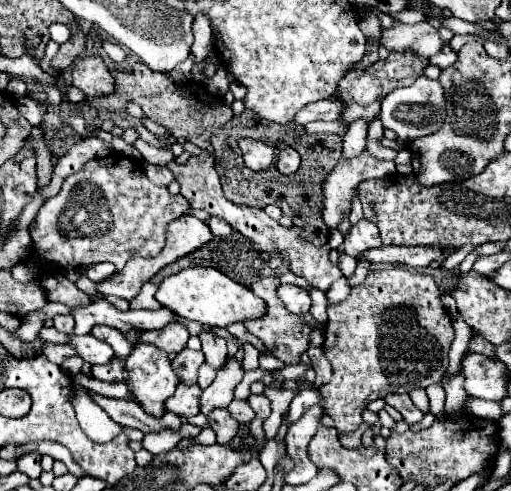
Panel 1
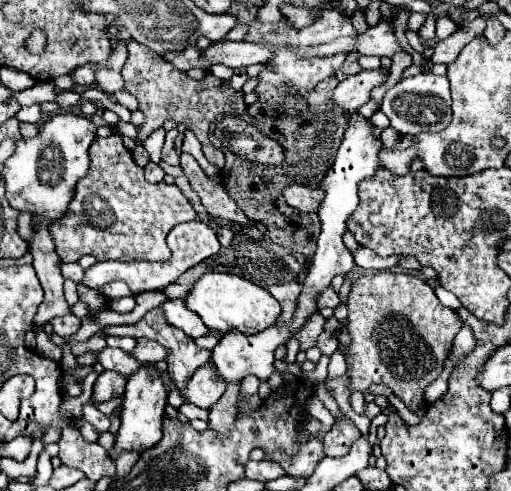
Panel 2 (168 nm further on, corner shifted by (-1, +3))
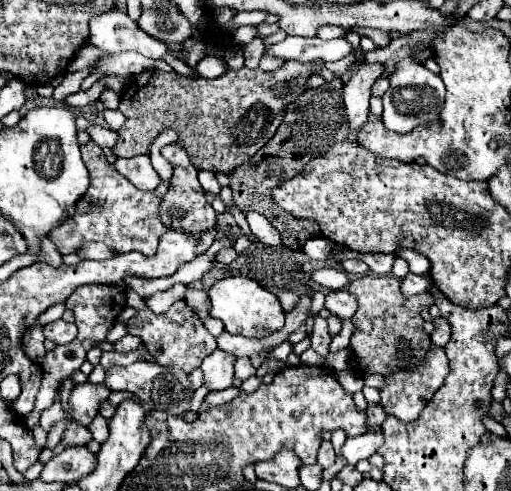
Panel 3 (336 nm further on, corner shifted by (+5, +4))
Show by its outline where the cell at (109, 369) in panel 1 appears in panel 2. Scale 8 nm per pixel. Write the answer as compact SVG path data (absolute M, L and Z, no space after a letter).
M105 370L93 386L91 400L93 402L105 402L105 400L111 400L111 398L119 398L125 390L125 382L127 382L127 378L123 378L121 374Z

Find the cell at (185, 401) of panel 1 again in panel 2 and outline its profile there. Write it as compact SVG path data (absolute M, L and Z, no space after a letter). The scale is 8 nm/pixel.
M207 362L189 380L185 396L193 404L201 408L209 408L223 396L223 392L225 392L225 380L217 374L215 364Z

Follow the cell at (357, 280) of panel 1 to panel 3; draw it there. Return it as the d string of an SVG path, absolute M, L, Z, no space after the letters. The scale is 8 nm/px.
M345 289L329 291L329 295L325 297L324 307L339 319L351 319L357 311L357 299Z

